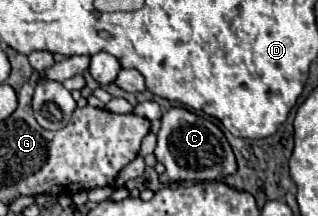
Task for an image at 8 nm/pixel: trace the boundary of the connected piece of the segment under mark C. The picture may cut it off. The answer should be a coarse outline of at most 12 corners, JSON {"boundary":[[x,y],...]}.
{"boundary":[[187,108],[161,118],[165,178],[223,180],[237,170],[221,128]]}

